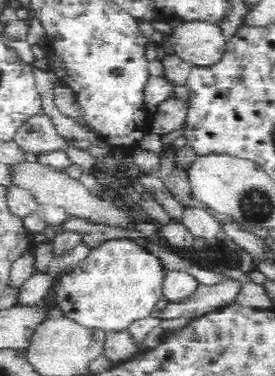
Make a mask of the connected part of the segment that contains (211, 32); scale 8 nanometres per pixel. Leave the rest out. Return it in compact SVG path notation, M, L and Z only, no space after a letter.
M204 22L181 23L173 27L171 34L166 39L166 45L171 53L176 55L181 62L196 67L216 65L224 55L226 44L227 37L222 34L220 26Z

